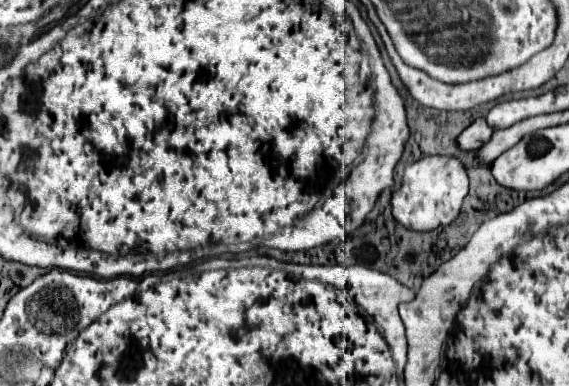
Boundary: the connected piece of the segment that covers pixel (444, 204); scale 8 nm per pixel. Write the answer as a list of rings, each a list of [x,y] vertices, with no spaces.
[[[432,155],[406,167],[402,187],[392,195],[392,215],[404,227],[414,231],[432,231],[440,225],[452,223],[468,195],[468,175],[460,159]]]

